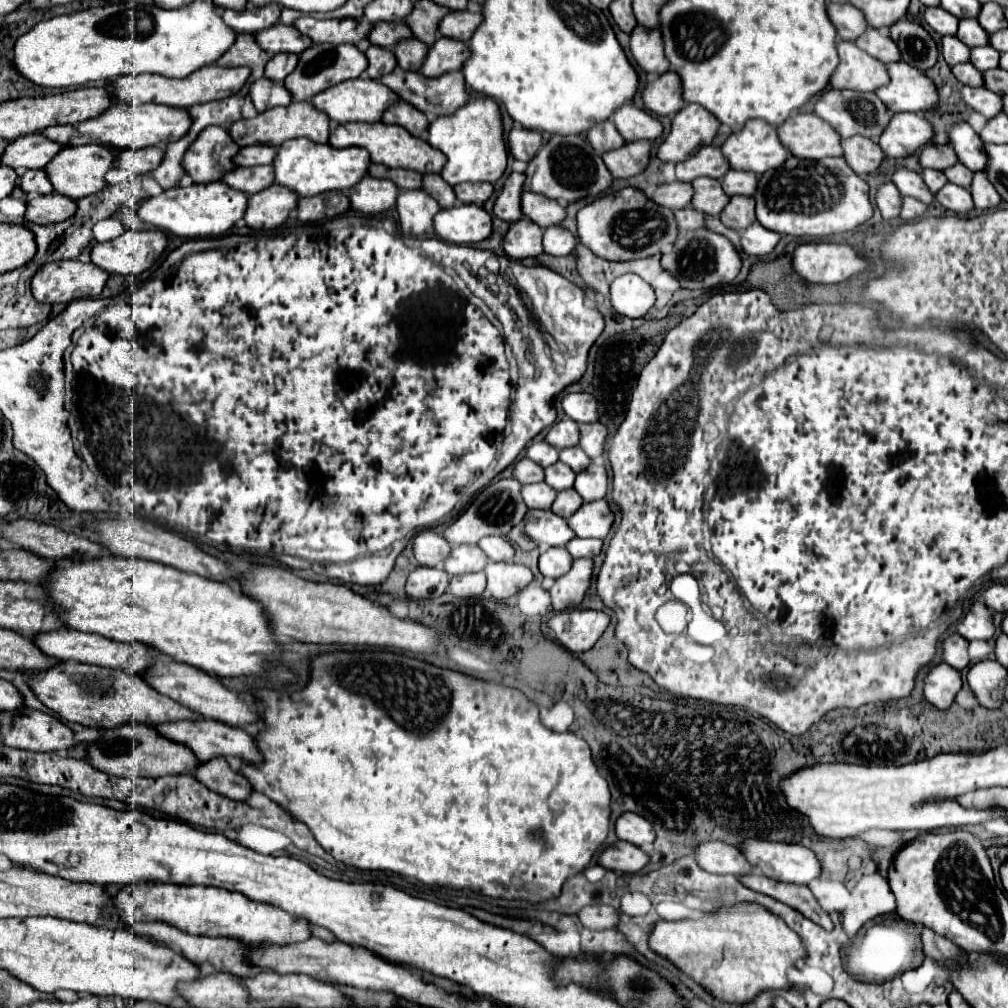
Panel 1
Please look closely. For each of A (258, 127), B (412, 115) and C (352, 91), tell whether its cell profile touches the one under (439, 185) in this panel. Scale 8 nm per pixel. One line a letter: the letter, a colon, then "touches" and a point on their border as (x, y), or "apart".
A: apart
B: apart
C: apart

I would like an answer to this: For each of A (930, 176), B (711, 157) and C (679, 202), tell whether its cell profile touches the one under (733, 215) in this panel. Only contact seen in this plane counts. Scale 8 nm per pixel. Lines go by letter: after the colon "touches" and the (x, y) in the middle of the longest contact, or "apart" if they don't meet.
A: apart
B: apart
C: apart

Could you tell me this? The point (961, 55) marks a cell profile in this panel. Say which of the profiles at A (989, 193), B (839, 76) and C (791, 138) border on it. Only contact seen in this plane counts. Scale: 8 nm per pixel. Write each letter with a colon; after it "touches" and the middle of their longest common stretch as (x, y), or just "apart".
A: apart
B: apart
C: apart

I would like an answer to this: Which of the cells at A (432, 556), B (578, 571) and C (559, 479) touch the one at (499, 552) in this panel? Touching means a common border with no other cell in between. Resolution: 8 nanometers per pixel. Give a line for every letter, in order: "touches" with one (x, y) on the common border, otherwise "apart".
A: apart
B: apart
C: apart

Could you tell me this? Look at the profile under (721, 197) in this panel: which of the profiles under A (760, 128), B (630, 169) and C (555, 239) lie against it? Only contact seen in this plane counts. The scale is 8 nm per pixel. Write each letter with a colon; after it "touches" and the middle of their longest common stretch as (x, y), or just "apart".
A: apart
B: apart
C: apart

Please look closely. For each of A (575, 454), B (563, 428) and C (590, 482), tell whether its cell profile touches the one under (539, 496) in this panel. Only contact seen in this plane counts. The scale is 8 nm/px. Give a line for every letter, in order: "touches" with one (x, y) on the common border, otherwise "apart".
A: apart
B: apart
C: apart

